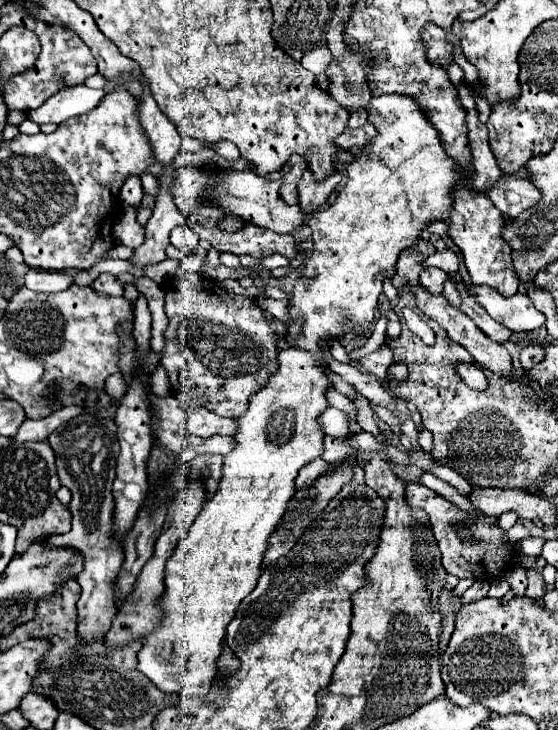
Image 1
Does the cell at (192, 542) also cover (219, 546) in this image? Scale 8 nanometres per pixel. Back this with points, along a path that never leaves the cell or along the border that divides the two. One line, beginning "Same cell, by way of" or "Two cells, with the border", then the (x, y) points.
Same cell, by way of (191, 545)

